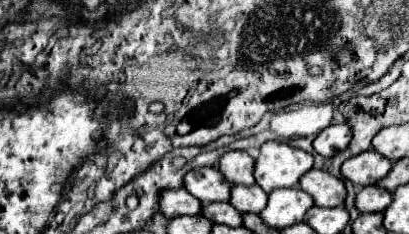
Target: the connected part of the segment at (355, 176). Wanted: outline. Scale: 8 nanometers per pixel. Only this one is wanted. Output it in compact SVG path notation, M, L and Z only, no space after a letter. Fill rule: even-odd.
M367 150L363 154L357 154L349 158L341 166L341 174L349 178L355 186L369 186L377 184L381 178L385 178L393 168L393 162L383 158L375 150Z

